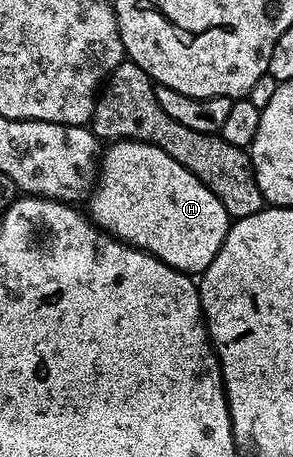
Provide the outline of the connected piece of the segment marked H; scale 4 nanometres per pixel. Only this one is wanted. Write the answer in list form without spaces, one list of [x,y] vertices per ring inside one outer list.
[[[118,139],[105,147],[98,159],[98,180],[90,192],[92,222],[182,273],[193,277],[203,273],[218,257],[230,226],[222,201],[190,169],[154,145]]]

